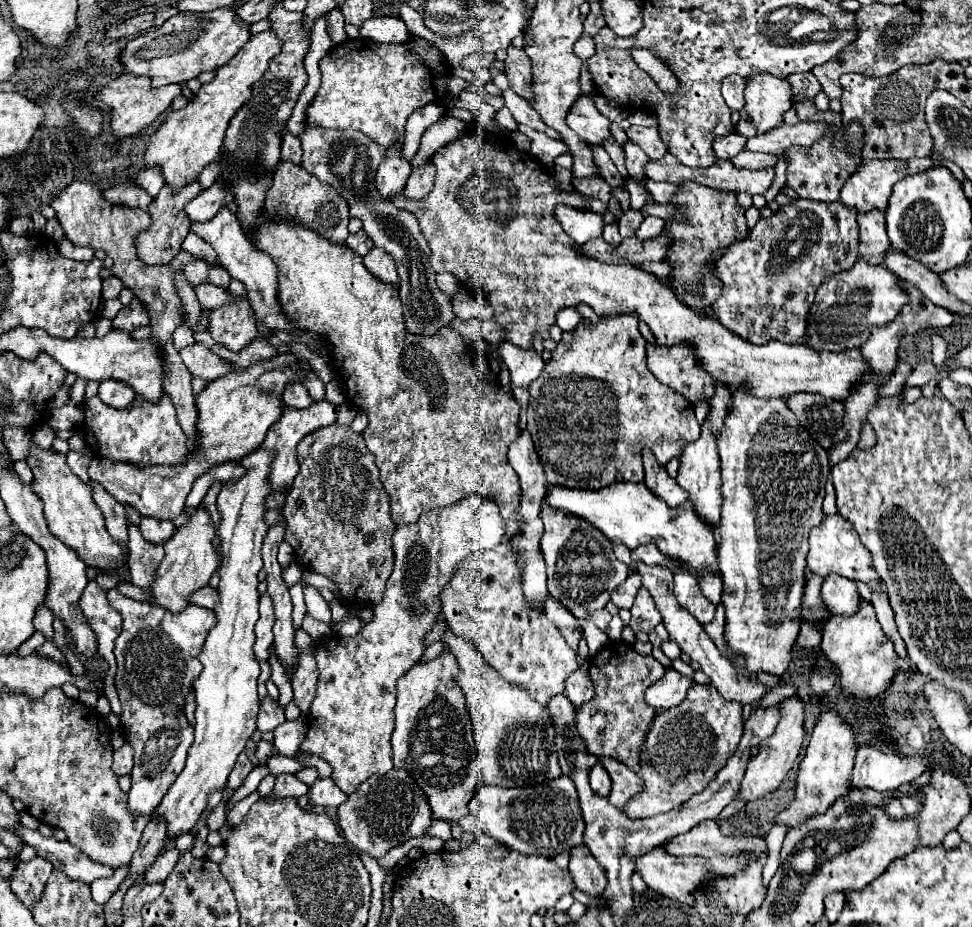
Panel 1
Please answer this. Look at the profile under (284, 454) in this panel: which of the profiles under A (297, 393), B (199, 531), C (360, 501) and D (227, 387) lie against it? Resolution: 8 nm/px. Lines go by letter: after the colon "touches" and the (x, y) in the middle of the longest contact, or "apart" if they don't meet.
A: touches (299, 408)
B: apart
C: touches (296, 451)
D: touches (271, 426)

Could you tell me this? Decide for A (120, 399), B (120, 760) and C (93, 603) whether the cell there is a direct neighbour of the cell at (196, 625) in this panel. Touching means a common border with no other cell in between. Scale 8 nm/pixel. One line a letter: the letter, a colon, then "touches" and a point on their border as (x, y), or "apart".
A: apart
B: touches (133, 756)
C: touches (113, 651)

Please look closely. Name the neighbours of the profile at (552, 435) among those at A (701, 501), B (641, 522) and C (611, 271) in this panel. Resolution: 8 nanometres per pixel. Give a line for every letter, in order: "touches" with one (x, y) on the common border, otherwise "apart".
A: touches (691, 441)
B: touches (596, 488)
C: touches (622, 314)

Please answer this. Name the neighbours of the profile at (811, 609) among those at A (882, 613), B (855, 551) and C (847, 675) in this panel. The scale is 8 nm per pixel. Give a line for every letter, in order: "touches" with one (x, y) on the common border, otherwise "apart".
A: apart
B: touches (815, 573)
C: touches (826, 622)

